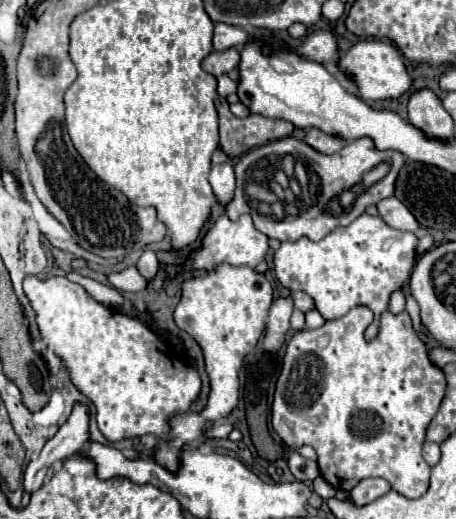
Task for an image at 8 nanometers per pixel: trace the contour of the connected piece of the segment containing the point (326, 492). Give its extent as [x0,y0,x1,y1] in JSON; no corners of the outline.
[313,477,337,501]

